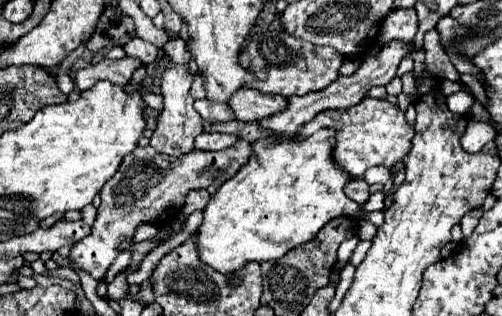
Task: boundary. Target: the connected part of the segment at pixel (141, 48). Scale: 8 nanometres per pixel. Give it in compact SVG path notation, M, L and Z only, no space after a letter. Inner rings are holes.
M135 36L133 40L129 40L123 50L127 52L127 56L137 58L137 60L141 60L143 64L151 64L151 62L155 62L155 58L159 56L159 48L153 46L151 42L139 38L139 36Z

